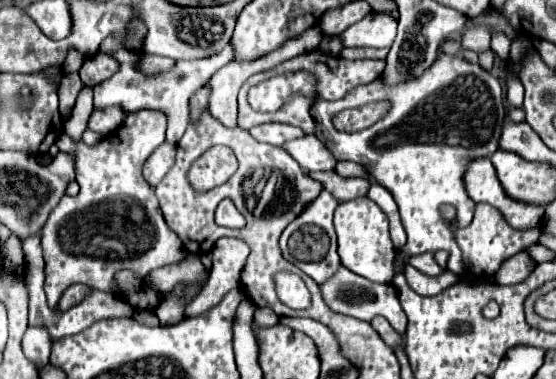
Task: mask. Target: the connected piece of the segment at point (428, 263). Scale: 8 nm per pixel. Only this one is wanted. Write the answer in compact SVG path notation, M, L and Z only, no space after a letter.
M428 252L428 254L420 254L420 256L412 256L408 262L410 262L416 270L426 272L428 276L438 276L438 274L442 274L442 268L436 264L432 252Z

